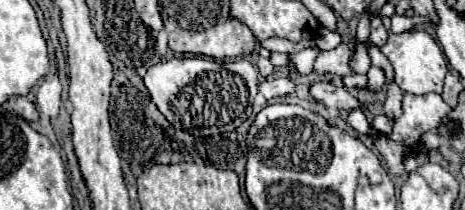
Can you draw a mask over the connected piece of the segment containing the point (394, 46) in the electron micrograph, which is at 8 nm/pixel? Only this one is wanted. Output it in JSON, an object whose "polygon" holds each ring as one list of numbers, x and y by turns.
{"polygon":[[423,30,403,32,403,34,389,34,387,44,381,48,381,52,387,56,395,70,395,82,403,92,411,94,441,94,443,78,447,74,447,62,443,58,443,52,439,44]]}

